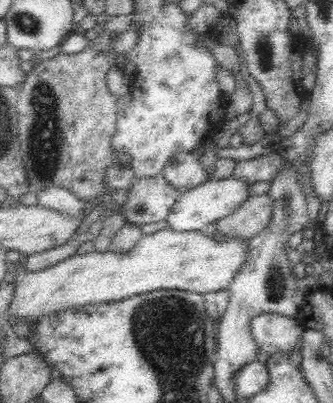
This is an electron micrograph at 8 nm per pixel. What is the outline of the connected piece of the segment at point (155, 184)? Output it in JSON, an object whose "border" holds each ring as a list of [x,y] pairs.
{"border":[[[163,173],[136,179],[128,192],[122,213],[127,223],[144,226],[164,220],[183,190],[164,179]]]}

